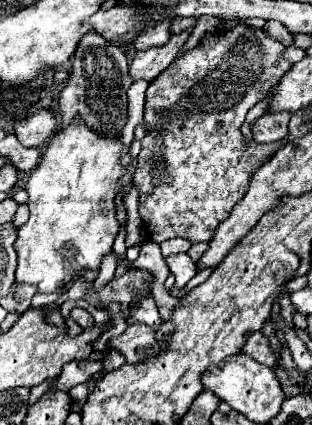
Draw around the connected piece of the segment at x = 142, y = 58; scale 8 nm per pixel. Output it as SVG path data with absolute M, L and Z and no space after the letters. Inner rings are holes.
M192 28L170 36L168 44L164 46L156 46L156 48L148 48L148 50L140 50L136 52L132 64L130 64L130 76L134 80L154 80L162 70L166 70L172 60L176 58L178 50L182 48L182 44L192 36Z

